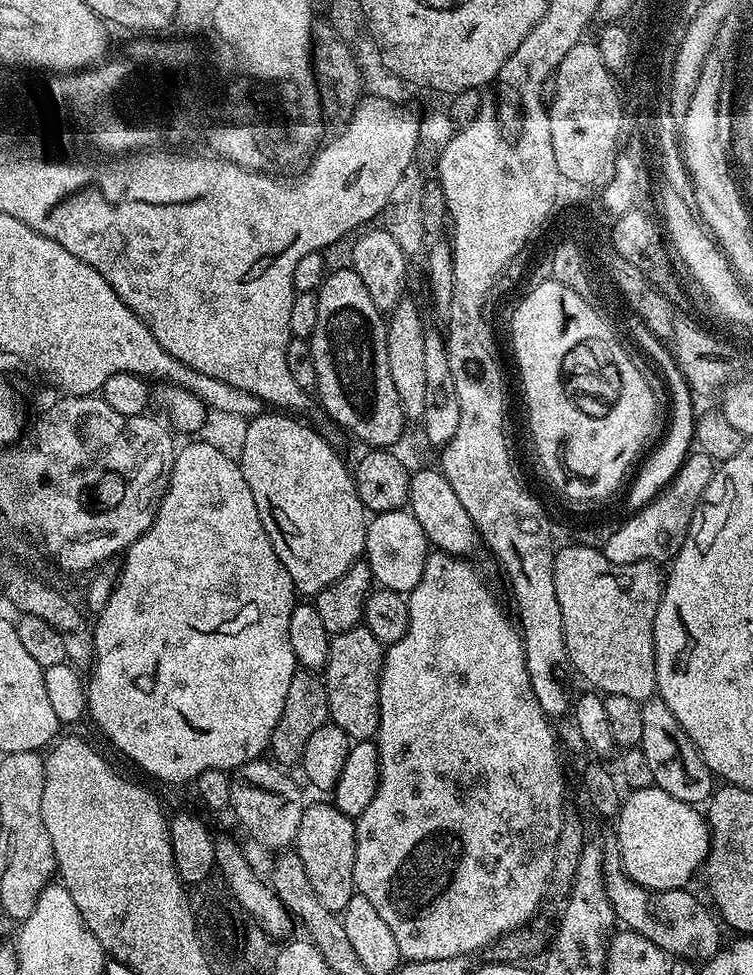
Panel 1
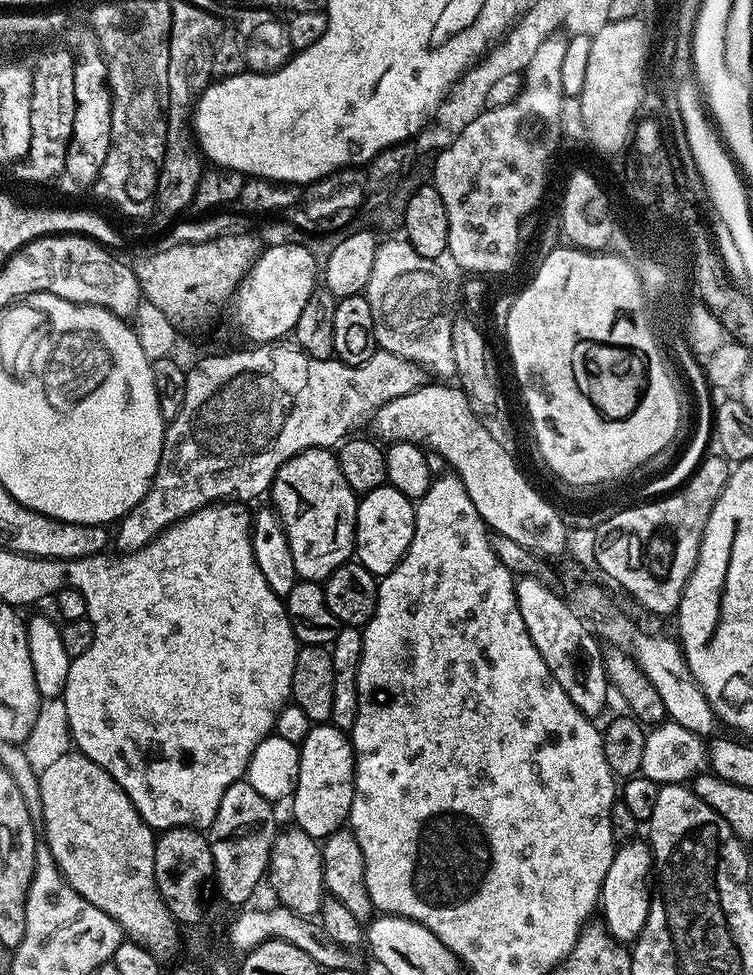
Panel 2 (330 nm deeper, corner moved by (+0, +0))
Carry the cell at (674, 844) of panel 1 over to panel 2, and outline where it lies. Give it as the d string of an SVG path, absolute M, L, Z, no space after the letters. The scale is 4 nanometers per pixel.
M637 838L630 844L619 845L610 862L606 882L600 891L599 911L604 911L602 923L618 942L634 942L640 937L640 931L646 926L648 901L650 899L649 879L653 871L652 850L643 839Z

